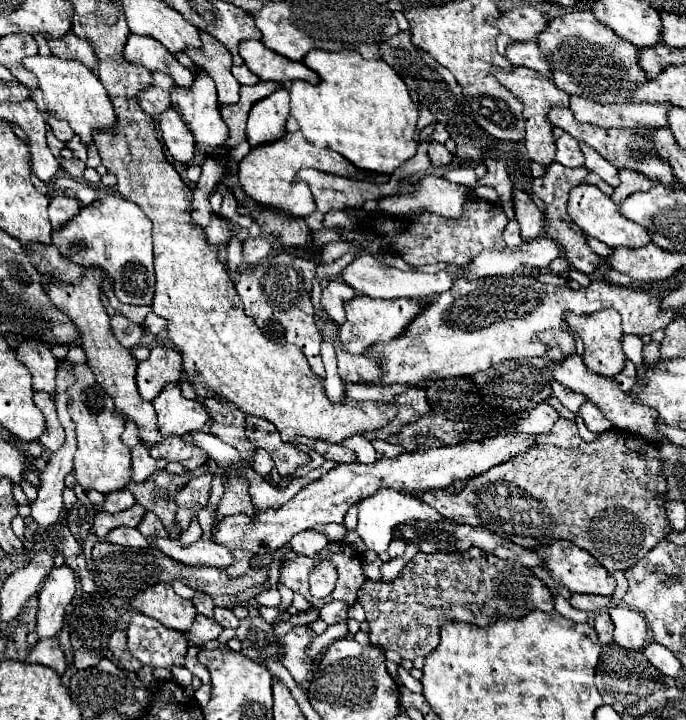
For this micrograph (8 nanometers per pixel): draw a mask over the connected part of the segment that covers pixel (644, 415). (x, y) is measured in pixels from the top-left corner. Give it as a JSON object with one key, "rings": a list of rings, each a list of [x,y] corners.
{"rings":[[[573,354],[569,358],[565,358],[563,362],[559,364],[549,364],[553,376],[557,382],[565,384],[567,388],[571,388],[573,392],[579,392],[579,394],[585,394],[593,404],[597,404],[601,408],[601,412],[613,422],[615,428],[621,428],[621,430],[629,430],[629,432],[635,432],[643,438],[649,438],[649,440],[655,440],[655,442],[667,442],[665,434],[659,430],[659,422],[655,420],[655,412],[651,408],[645,408],[645,404],[639,404],[637,400],[631,400],[627,396],[627,392],[623,392],[617,382],[613,378],[605,378],[605,376],[595,376],[595,372],[587,370],[587,366],[583,364],[581,356]]]}

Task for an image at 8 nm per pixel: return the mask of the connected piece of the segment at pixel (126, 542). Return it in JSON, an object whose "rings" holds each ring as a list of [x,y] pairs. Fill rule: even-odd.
{"rings":[[[129,526],[113,528],[105,540],[111,544],[119,544],[119,546],[135,546],[135,548],[147,548],[149,546],[147,538],[137,528],[129,528]]]}

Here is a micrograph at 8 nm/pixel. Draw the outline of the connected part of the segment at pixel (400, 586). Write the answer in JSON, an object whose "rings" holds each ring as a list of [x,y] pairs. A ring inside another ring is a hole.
{"rings":[[[469,548],[467,552],[419,552],[395,580],[365,580],[357,602],[365,608],[371,626],[369,640],[385,652],[399,652],[405,660],[433,652],[440,642],[440,628],[449,620],[489,626],[499,618],[523,618],[531,610],[553,610],[549,586],[531,568],[515,560],[501,560],[479,548]]]}

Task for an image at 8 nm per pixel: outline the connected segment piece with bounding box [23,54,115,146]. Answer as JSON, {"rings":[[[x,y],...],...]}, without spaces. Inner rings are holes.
{"rings":[[[29,56],[23,60],[25,68],[31,70],[37,80],[39,88],[45,96],[47,112],[53,112],[57,118],[63,118],[71,124],[73,132],[79,136],[81,144],[89,146],[91,136],[95,132],[115,132],[115,110],[103,88],[101,80],[77,60],[61,60],[57,56]]]}

